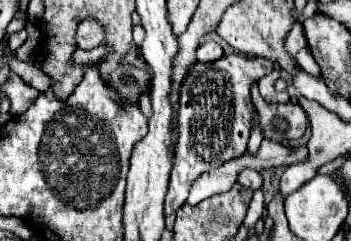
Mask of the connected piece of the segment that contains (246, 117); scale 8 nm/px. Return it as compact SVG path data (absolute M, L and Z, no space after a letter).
M228 54L214 62L196 62L188 72L180 92L180 110L176 118L178 140L174 148L174 166L170 172L170 188L164 202L164 212L176 212L188 198L192 182L212 168L238 158L246 152L252 130L254 104L250 88L274 66L264 58L248 58L244 54Z

